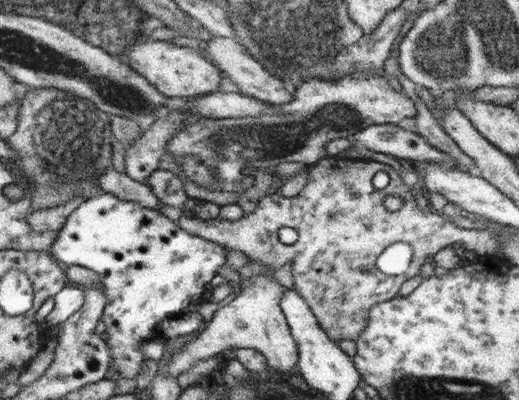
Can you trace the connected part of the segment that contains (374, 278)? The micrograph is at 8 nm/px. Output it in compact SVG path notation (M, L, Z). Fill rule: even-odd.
M327 156L325 159L320 159L313 166L310 166L307 172L307 185L303 187L303 190L294 197L286 197L281 195L279 192L272 193L271 195L265 196L263 199L259 201L259 206L255 207L253 213L247 214L243 220L223 220L222 218L214 218L214 219L201 219L189 212L185 212L180 219L180 225L187 229L191 233L195 233L197 236L205 237L207 240L216 241L217 244L225 245L227 247L236 248L241 252L247 253L249 258L252 261L259 262L260 264L265 264L270 266L270 268L279 270L281 266L285 266L285 264L291 264L291 272L293 274L293 282L294 288L301 293L306 302L310 305L311 312L313 315L317 317L317 321L319 321L320 326L323 327L324 331L327 332L327 335L331 337L334 341L340 341L345 339L355 340L359 338L361 331L367 327L368 321L371 316L372 308L376 306L376 304L384 303L388 300L393 300L396 297L399 297L399 290L401 290L402 282L409 280L409 278L413 278L413 276L417 276L420 274L421 266L425 264L425 260L433 260L438 259L438 255L440 251L443 251L445 248L449 248L453 242L461 242L463 243L463 247L466 250L473 250L477 255L497 255L498 246L500 246L500 238L493 232L493 230L488 229L486 232L479 229L465 229L461 228L461 224L453 223L453 220L449 220L449 216L441 216L441 212L434 212L430 207L426 206L423 199L419 195L418 189L414 187L410 187L405 184L404 177L401 176L401 170L398 169L397 165L394 164L389 159L383 159L379 157L375 158L366 158L361 157L359 159L349 159L348 157L335 157L335 156ZM383 171L389 175L391 182L383 189L375 189L372 184L372 179L377 174L377 172ZM387 195L397 195L400 196L403 200L403 207L398 209L397 211L390 212L387 211L383 205L383 201ZM283 226L289 226L289 228L294 228L297 231L298 239L294 244L284 244L279 241L279 237L277 235L277 231L279 228L283 228ZM395 242L405 242L411 245L413 249L413 258L411 259L411 264L405 273L400 274L399 276L389 276L381 270L378 269L376 265L377 257L391 244Z

